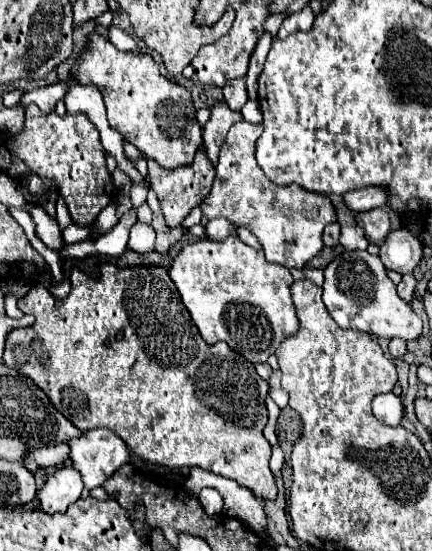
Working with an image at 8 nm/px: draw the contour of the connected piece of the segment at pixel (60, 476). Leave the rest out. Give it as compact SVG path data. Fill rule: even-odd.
M66 463L48 477L42 489L38 489L38 507L50 515L64 513L70 503L78 501L84 491L82 477L72 463Z

